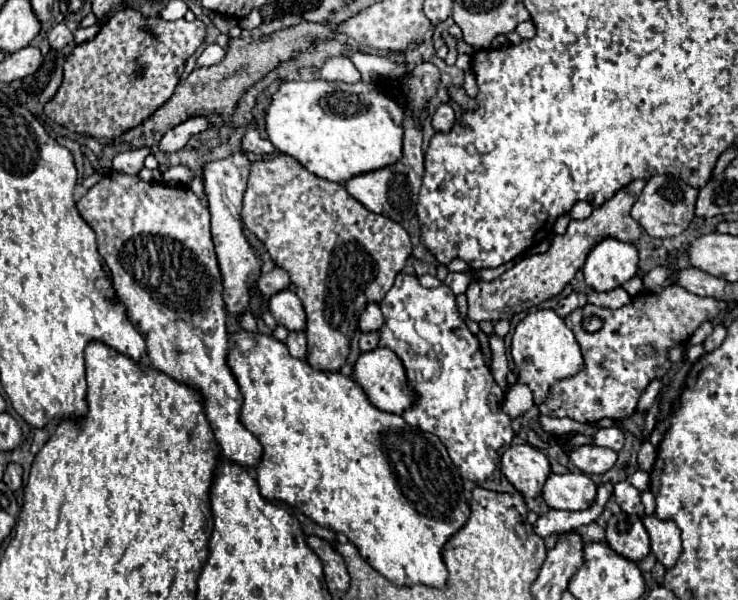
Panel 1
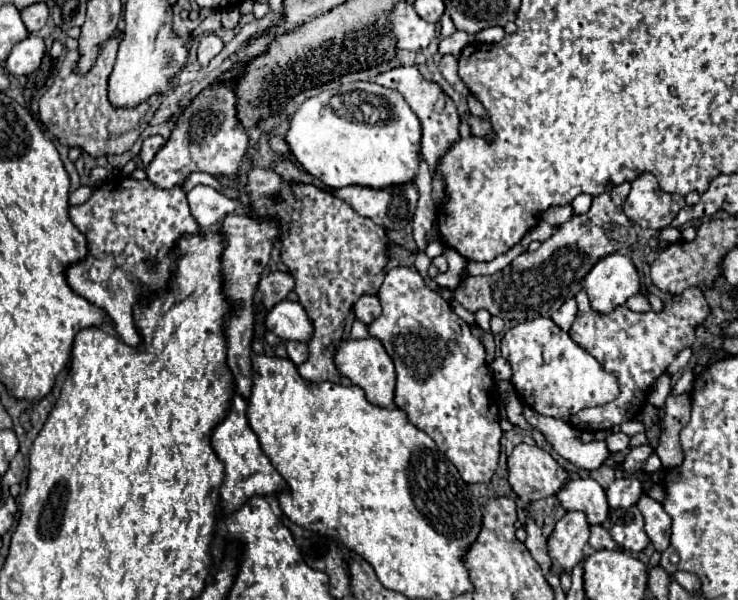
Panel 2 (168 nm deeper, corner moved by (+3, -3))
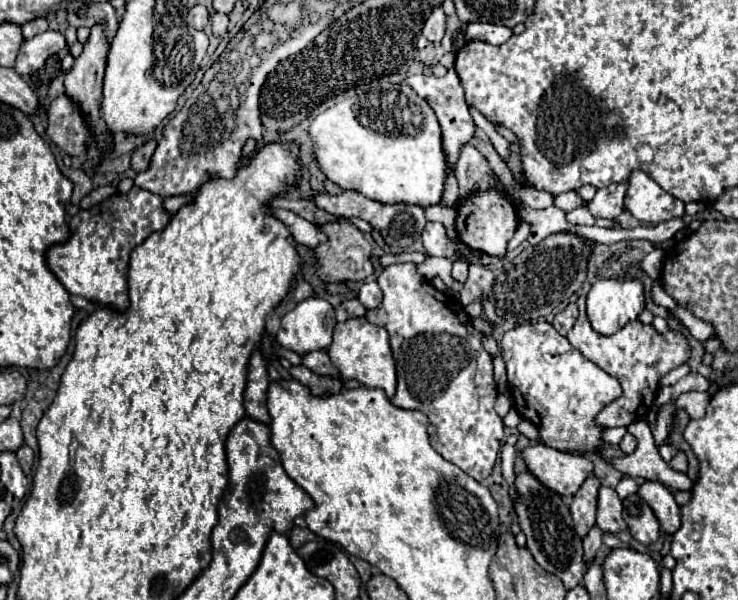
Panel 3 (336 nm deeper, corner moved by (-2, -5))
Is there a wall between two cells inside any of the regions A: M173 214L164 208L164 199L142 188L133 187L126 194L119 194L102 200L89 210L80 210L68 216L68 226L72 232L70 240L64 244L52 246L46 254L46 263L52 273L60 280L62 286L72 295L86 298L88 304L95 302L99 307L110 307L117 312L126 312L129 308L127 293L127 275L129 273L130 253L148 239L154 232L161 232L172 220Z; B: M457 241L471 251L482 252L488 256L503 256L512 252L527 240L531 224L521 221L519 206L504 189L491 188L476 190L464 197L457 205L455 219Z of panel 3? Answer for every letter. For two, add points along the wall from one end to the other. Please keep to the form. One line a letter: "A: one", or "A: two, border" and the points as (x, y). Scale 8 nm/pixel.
A: one
B: two, border (521, 221), (507, 243), (507, 251)

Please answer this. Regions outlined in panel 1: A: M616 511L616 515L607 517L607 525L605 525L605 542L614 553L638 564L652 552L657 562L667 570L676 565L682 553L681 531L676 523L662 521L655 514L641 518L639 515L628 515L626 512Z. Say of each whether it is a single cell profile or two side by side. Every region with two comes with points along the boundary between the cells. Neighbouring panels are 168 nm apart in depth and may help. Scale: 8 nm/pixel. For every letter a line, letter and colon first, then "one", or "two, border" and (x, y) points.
A: two, border (642, 518), (647, 535), (651, 551)

